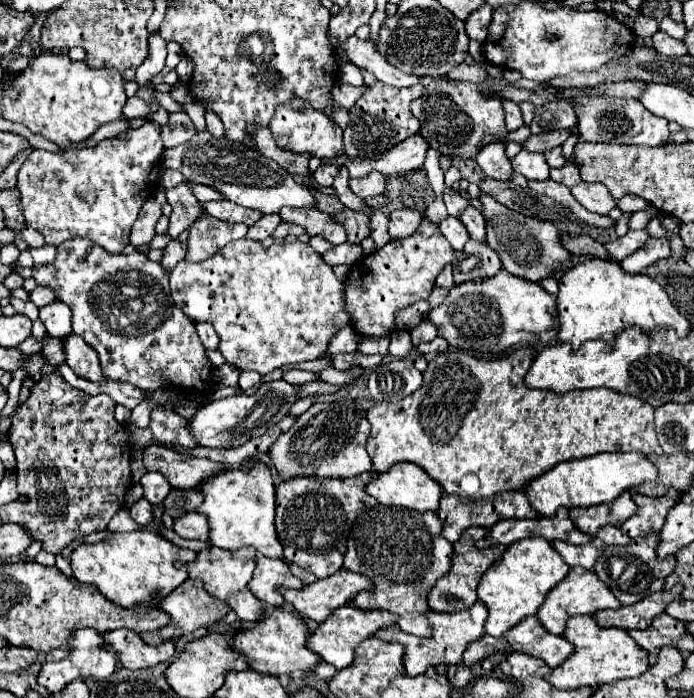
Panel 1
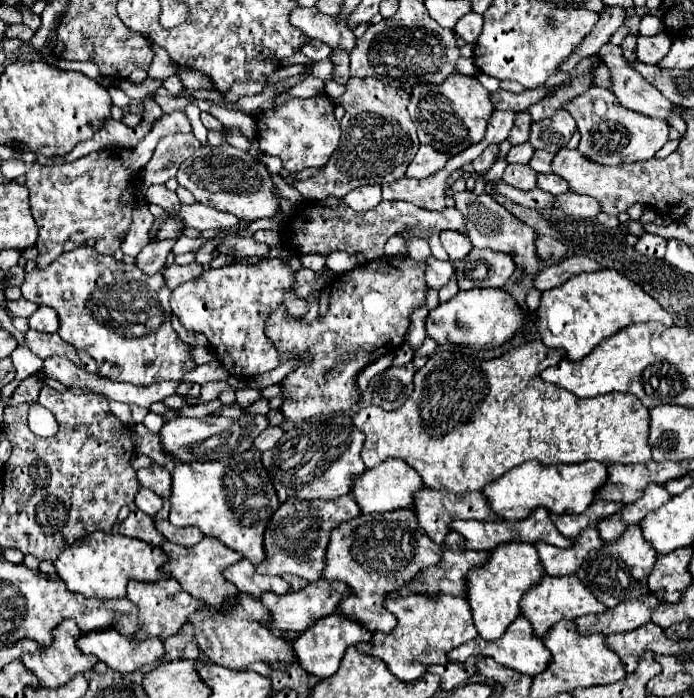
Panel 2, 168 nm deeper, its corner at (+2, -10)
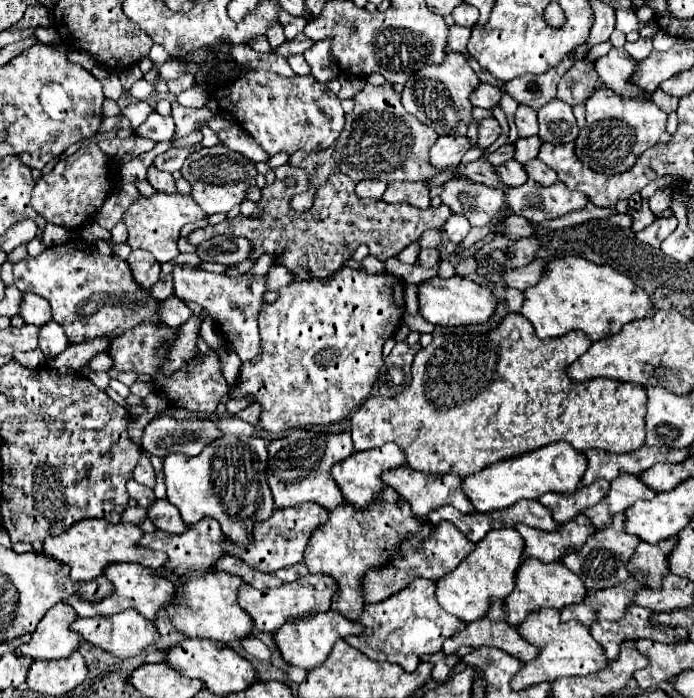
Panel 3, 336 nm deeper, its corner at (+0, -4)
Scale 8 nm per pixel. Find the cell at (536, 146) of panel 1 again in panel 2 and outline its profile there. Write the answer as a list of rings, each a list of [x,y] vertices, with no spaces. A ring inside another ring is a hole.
[[[525,142],[525,144],[513,146],[507,152],[505,160],[507,160],[507,164],[527,164],[531,160],[531,156],[533,156],[533,146],[529,146],[529,142]]]

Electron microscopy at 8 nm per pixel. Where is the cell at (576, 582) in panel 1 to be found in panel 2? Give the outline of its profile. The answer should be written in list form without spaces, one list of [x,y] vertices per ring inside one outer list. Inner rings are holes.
[[[545,574],[541,578],[541,582],[537,582],[537,586],[531,586],[531,590],[525,592],[525,596],[521,598],[521,614],[531,622],[533,634],[537,638],[543,638],[545,632],[557,624],[559,620],[575,620],[577,616],[585,616],[585,614],[601,614],[605,610],[605,606],[579,582],[577,576],[561,576],[561,578],[553,578],[549,574]]]

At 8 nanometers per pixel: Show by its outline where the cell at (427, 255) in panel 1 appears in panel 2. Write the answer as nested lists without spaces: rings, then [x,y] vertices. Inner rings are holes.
[[[383,256],[381,260],[365,262],[359,268],[351,270],[349,274],[341,274],[335,278],[329,294],[329,310],[321,320],[317,318],[313,322],[303,322],[303,318],[289,318],[285,310],[275,310],[269,316],[265,334],[273,342],[273,346],[277,346],[281,362],[291,358],[299,358],[301,362],[291,374],[287,374],[281,380],[283,404],[279,406],[279,410],[285,422],[303,422],[321,414],[351,410],[361,400],[361,392],[357,390],[359,372],[377,358],[395,352],[405,342],[409,316],[417,306],[425,304],[425,292],[427,292],[425,262],[415,264],[411,258]]]

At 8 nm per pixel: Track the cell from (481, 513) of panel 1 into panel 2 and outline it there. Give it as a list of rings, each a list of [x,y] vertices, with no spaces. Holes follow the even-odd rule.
[[[427,486],[415,494],[413,510],[417,512],[419,526],[437,544],[441,544],[443,538],[447,536],[449,522],[453,520],[479,520],[479,522],[497,520],[497,516],[489,510],[489,504],[483,494],[449,494],[449,490],[429,490]]]

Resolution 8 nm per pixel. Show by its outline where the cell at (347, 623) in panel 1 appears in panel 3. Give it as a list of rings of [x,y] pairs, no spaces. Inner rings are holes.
[[[327,610],[327,612],[317,612],[317,614],[301,616],[301,618],[287,622],[283,628],[277,630],[275,642],[277,642],[277,648],[281,650],[283,658],[289,664],[311,670],[311,668],[319,668],[319,666],[325,664],[325,660],[329,658],[329,654],[333,650],[333,644],[339,638],[345,638],[345,636],[351,636],[351,634],[357,634],[357,636],[363,634],[363,624],[351,622],[335,610]]]

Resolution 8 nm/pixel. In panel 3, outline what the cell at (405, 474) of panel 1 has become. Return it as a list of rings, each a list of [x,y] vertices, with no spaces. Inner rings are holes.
[[[385,444],[381,448],[373,448],[367,452],[355,452],[351,458],[335,464],[335,468],[331,468],[331,474],[335,482],[341,486],[347,504],[353,504],[355,508],[367,508],[375,500],[379,500],[383,496],[383,490],[387,488],[387,484],[383,482],[383,472],[401,466],[407,466],[407,458],[403,450],[397,444]]]

